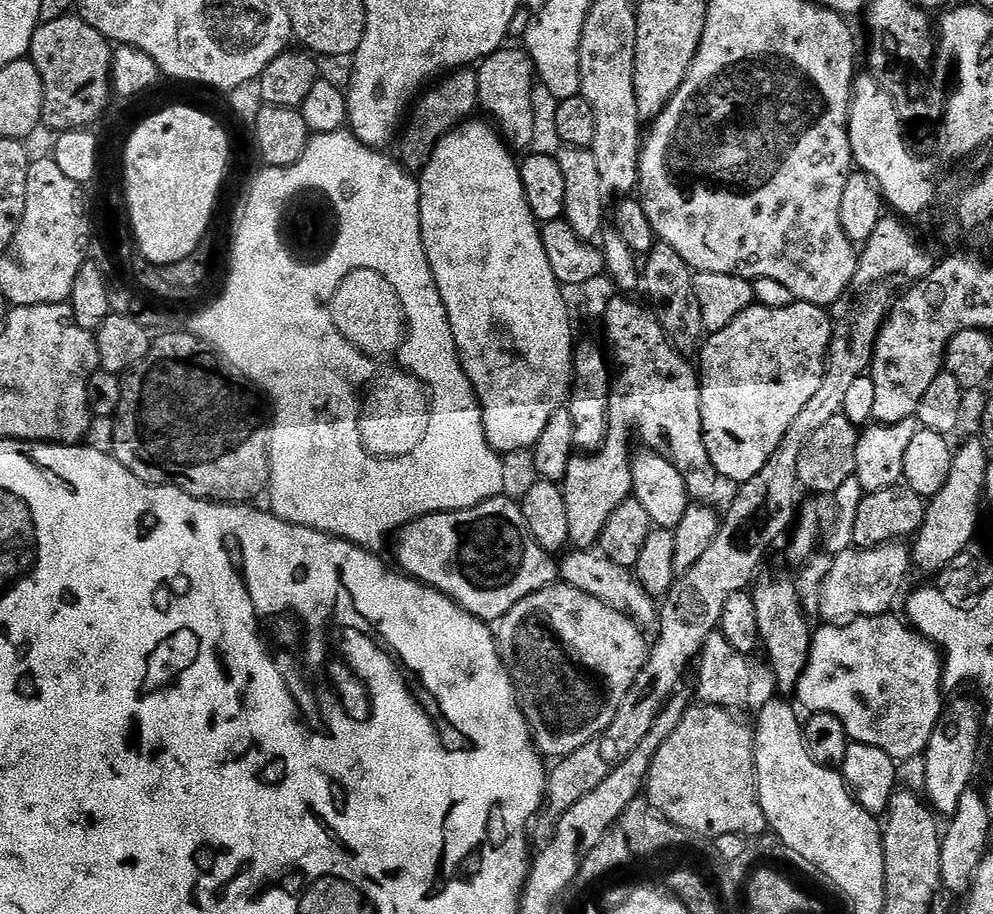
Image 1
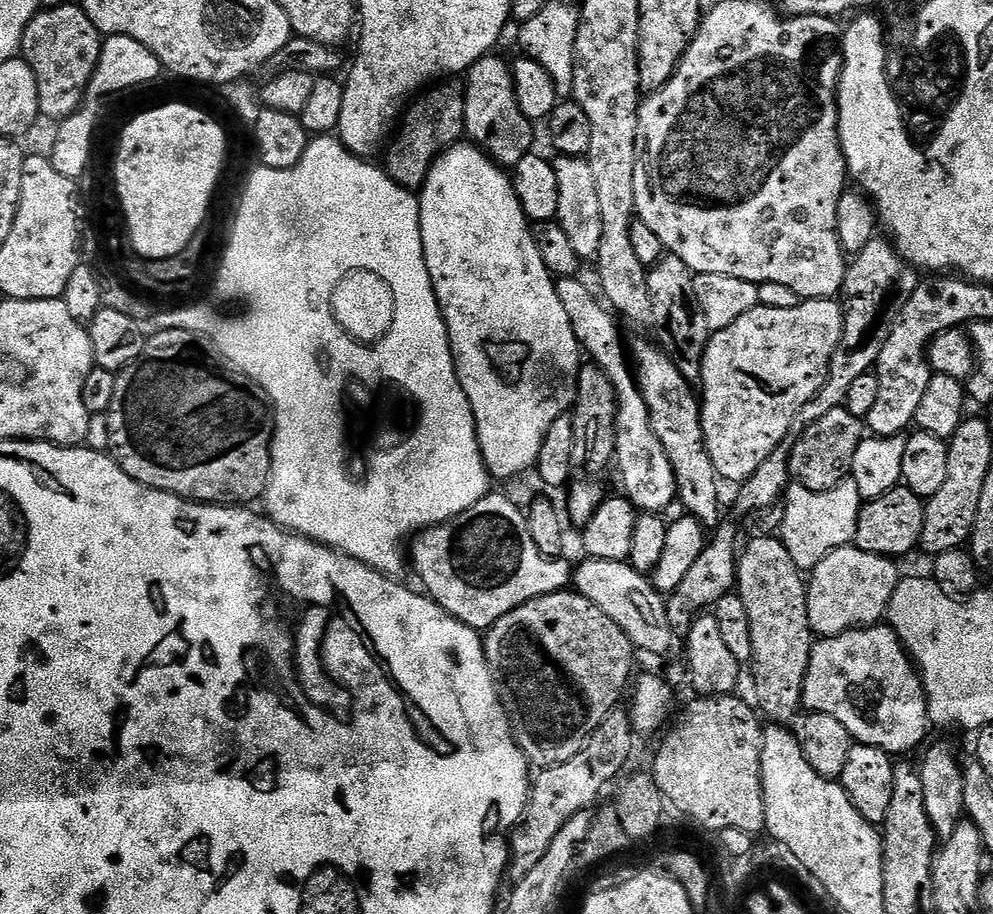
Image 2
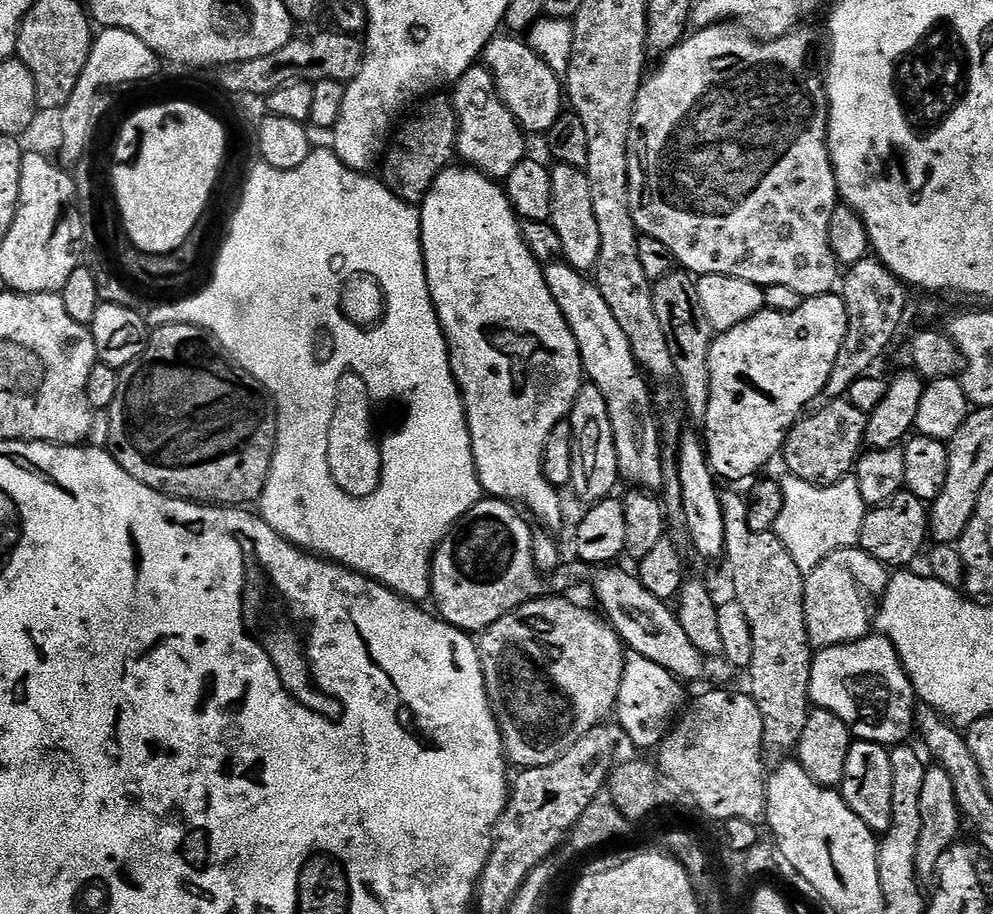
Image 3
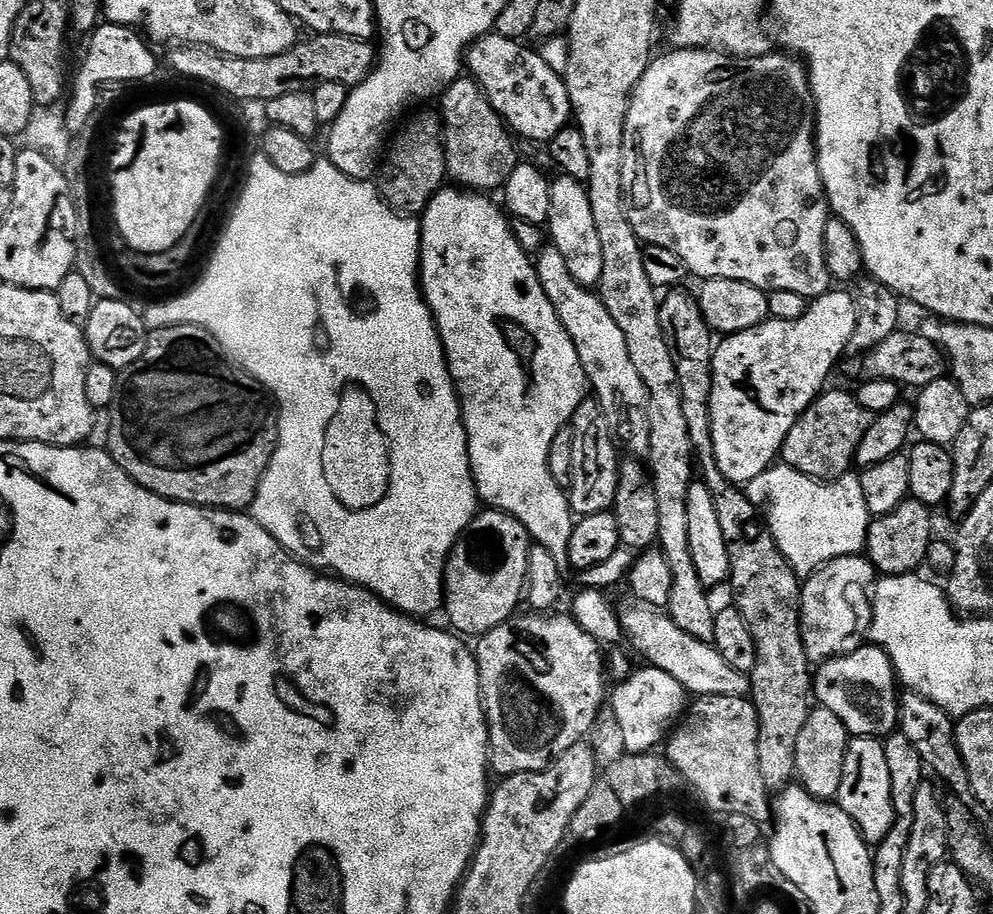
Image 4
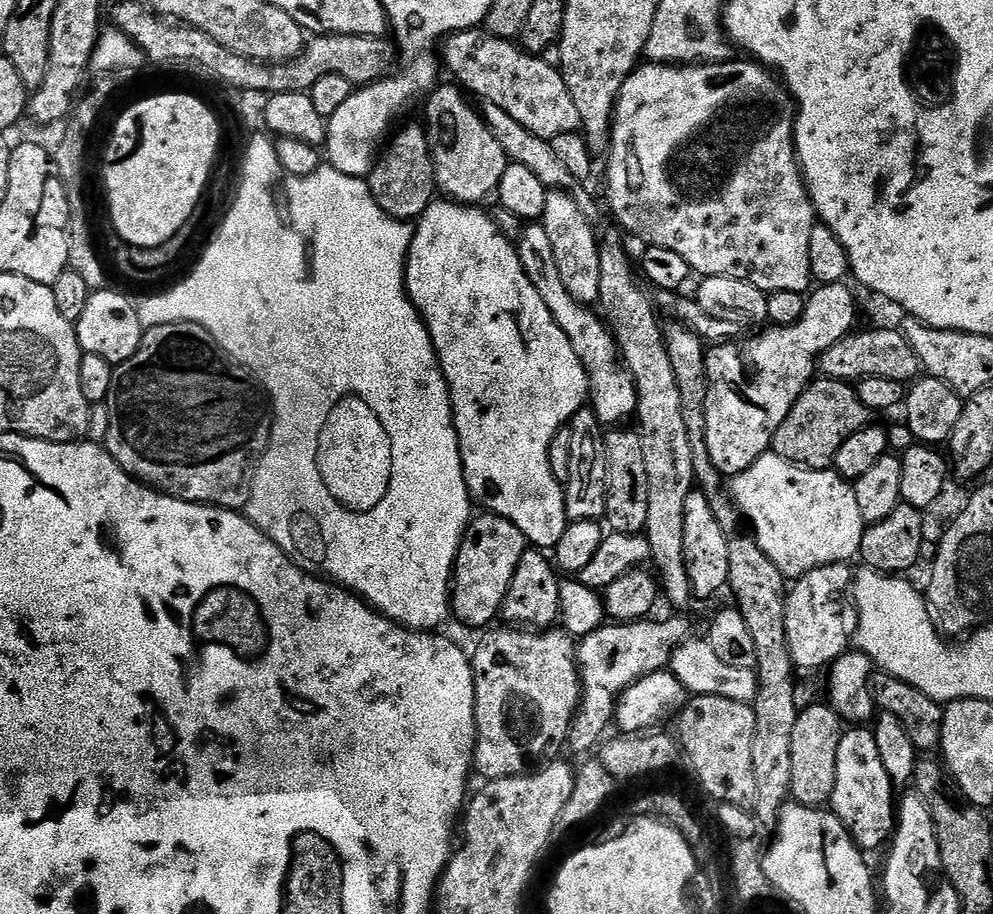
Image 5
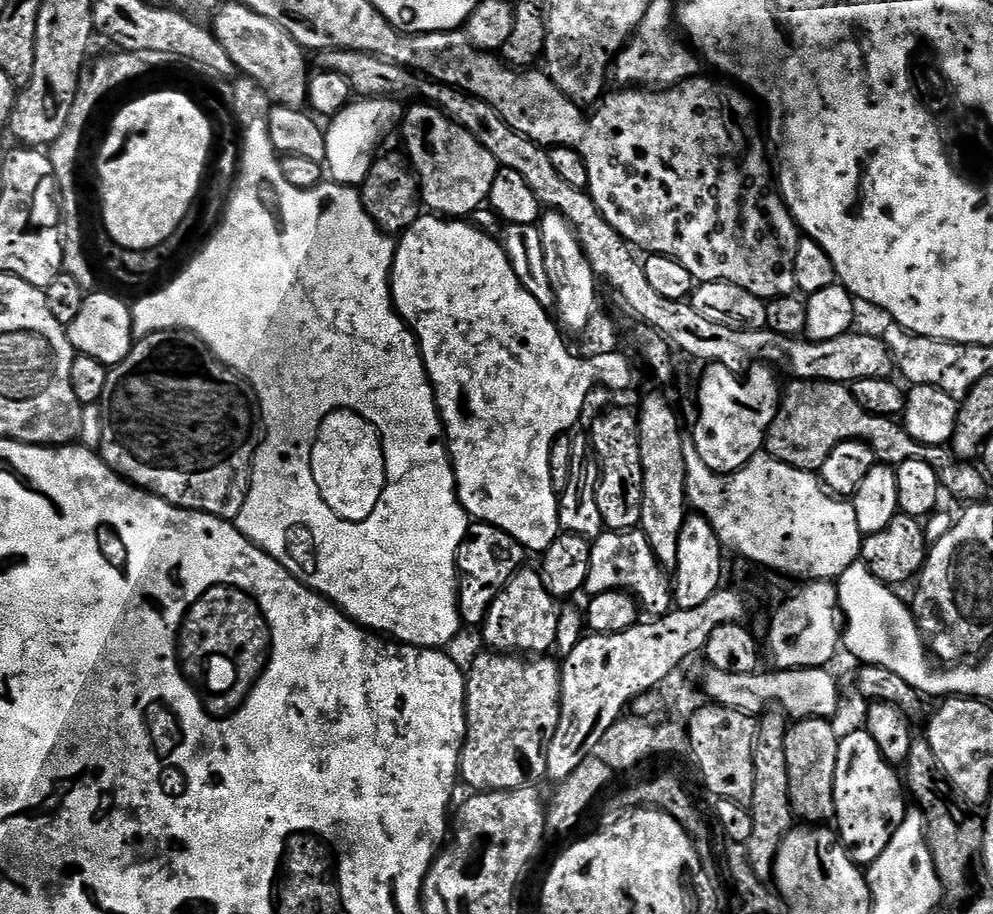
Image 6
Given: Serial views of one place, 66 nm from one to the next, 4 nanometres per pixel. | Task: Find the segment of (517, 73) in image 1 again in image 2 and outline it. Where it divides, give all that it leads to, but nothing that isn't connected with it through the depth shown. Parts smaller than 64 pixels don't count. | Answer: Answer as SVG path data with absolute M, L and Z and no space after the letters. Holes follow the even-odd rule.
M496 55L483 56L466 73L466 79L463 81L465 92L464 131L467 139L476 147L481 148L495 164L505 170L511 170L516 167L518 162L522 162L522 158L526 158L533 151L532 143L535 142L536 136L532 133L533 121L528 120L526 114L522 114L522 110L518 106L518 94L512 77L512 65L507 59L504 61L502 57Z

